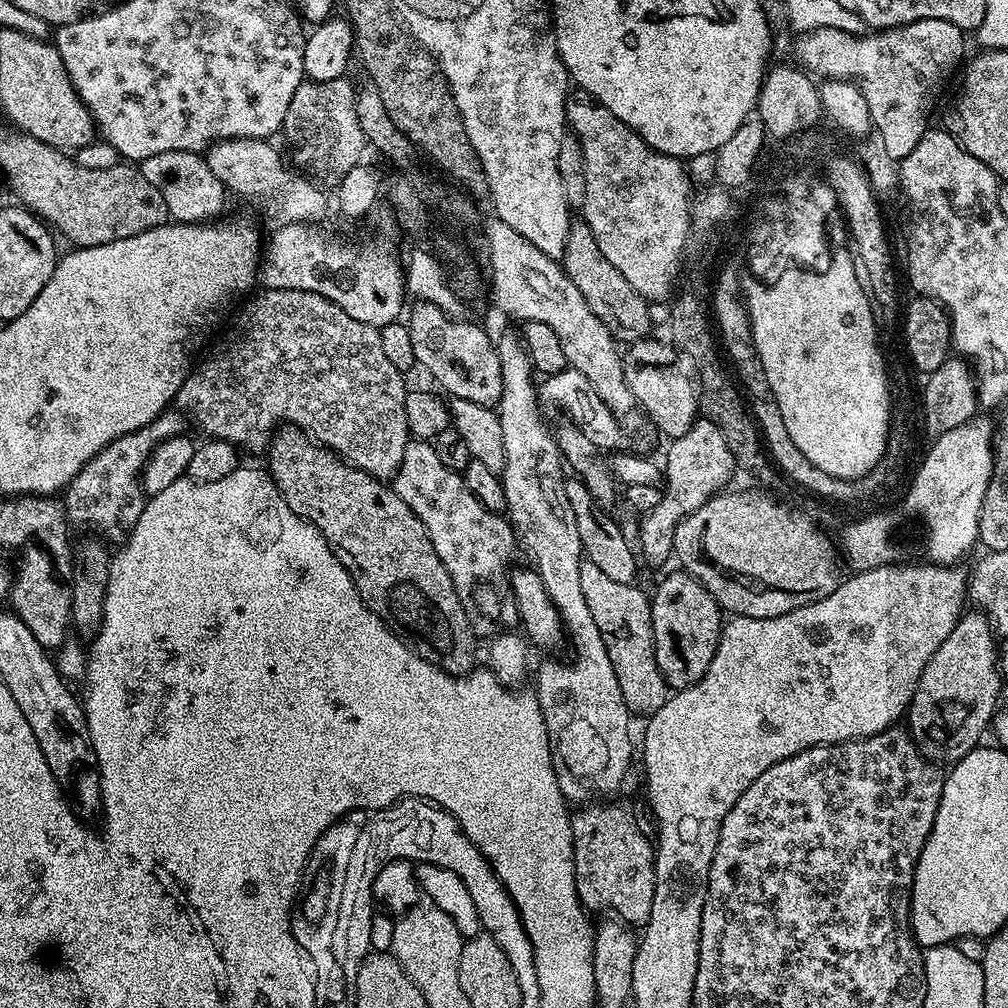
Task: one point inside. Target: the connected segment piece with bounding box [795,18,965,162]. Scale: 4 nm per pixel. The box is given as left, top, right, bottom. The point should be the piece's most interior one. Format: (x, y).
(896, 68)

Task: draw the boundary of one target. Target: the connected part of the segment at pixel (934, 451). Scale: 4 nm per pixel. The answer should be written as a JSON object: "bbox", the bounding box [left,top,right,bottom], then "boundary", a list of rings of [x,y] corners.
{"bbox":[838,418,994,573],"boundary":[[[973,418],[967,424],[958,426],[954,430],[946,430],[941,436],[935,437],[931,442],[932,449],[924,456],[924,461],[920,464],[920,469],[916,472],[916,477],[912,480],[912,485],[904,492],[904,497],[897,502],[893,508],[888,508],[885,512],[872,512],[869,516],[864,516],[861,520],[856,520],[853,524],[848,524],[844,528],[844,533],[841,534],[840,540],[838,536],[838,548],[842,553],[842,560],[845,565],[852,567],[853,573],[865,572],[866,570],[874,570],[881,568],[887,564],[902,564],[909,559],[908,556],[916,548],[915,559],[920,562],[930,564],[943,564],[945,566],[956,566],[961,563],[960,559],[971,550],[972,547],[977,547],[980,539],[980,511],[982,510],[982,502],[986,498],[986,486],[990,486],[992,481],[992,450],[994,447],[994,424],[993,421],[980,420],[981,418]]]}

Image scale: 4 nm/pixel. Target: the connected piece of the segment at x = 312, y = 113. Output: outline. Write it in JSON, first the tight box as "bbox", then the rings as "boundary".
{"bbox":[282,78,366,185],"boundary":[[[348,78],[332,81],[305,79],[298,90],[294,90],[294,98],[290,98],[290,110],[286,110],[282,136],[292,147],[291,163],[321,185],[339,184],[354,165],[365,159],[366,141],[363,130],[359,128],[356,94],[357,85],[351,84]]]}

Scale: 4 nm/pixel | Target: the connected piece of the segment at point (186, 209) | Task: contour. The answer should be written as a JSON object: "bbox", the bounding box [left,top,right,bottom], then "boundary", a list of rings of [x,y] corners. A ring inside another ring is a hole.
{"bbox":[138,150,230,223],"boundary":[[[170,150],[142,160],[138,167],[143,177],[157,187],[165,199],[169,217],[177,223],[205,223],[219,219],[230,199],[224,183],[210,169],[207,157],[199,152]]]}

